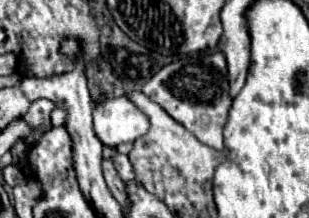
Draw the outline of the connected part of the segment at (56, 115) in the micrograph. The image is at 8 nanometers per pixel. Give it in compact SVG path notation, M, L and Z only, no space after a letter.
M55 106L51 112L51 118L49 118L49 130L57 128L57 126L65 126L65 122L67 122L67 110Z

